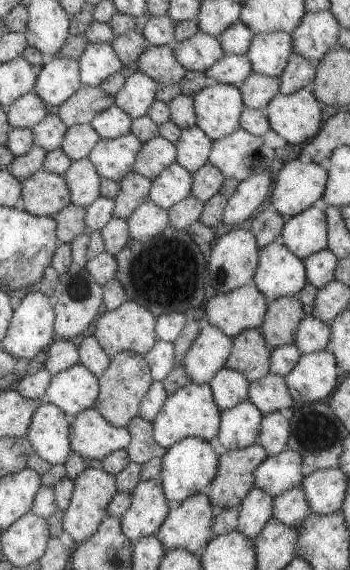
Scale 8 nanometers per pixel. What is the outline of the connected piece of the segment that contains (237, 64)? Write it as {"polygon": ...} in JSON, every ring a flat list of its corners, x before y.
{"polygon":[[223,54,209,69,204,71,205,77,217,83,229,84,238,88,240,83,251,72,250,61,243,54]]}

